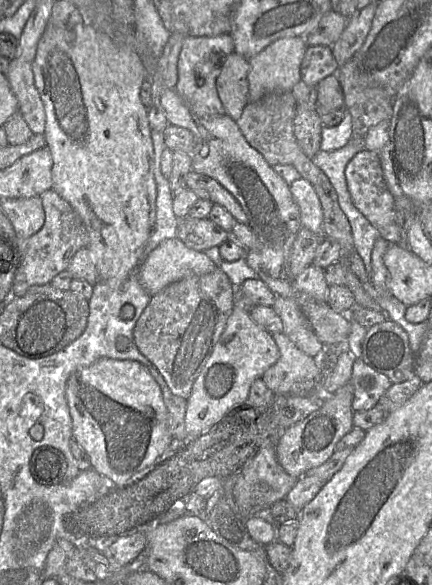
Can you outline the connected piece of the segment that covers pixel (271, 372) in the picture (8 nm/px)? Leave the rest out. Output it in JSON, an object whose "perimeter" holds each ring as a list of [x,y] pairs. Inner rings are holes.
{"perimeter":[[[273,333],[280,356],[277,362],[267,369],[261,379],[276,395],[290,395],[292,387],[301,382],[318,381],[319,367],[313,357],[302,352],[284,333]]]}

